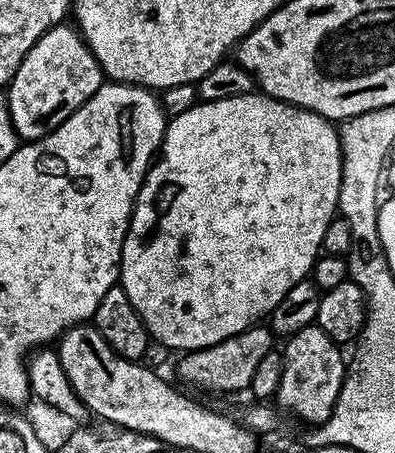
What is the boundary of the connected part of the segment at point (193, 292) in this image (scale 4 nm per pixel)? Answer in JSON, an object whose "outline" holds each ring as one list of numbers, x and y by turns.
{"outline":[[256,92,254,94,246,94,245,96,229,96,229,100,200,101,193,108,189,108,189,112,181,112,174,115,167,123,167,131,163,134,163,144,159,147,157,157,152,161,151,167,147,170,143,187,139,190,139,195,135,197,135,207,131,213,131,223,127,226,127,235,123,241,123,251,119,261,118,285,123,287,125,296,129,296,129,304,133,304,133,308,137,308,137,312,145,324,148,335,152,339,160,341,161,344,167,345,172,352,190,352,193,350,204,350,207,346,224,342,226,338,237,336,242,330,247,330,249,327,256,325,260,320,266,319,270,315,271,310,277,308,277,304,281,304,285,292,289,292,289,288,293,288,297,283,304,281,314,271,315,262,321,256,323,249,325,228,329,228,329,224,337,216,342,175,343,150,339,147,339,131,336,123,332,122,330,118,323,118,320,114,314,114,311,110,303,110,299,106,290,106,288,102,270,98,268,94]]}

